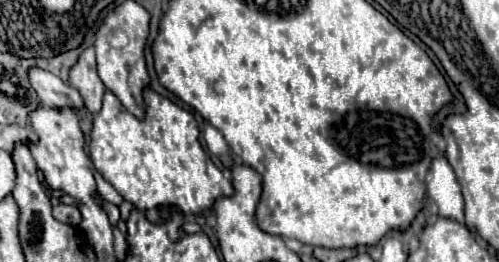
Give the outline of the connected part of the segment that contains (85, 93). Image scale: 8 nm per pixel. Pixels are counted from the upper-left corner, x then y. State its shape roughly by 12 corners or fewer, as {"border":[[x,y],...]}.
{"border":[[94,47],[70,71],[70,85],[90,113],[100,113],[104,83],[96,71]]}

